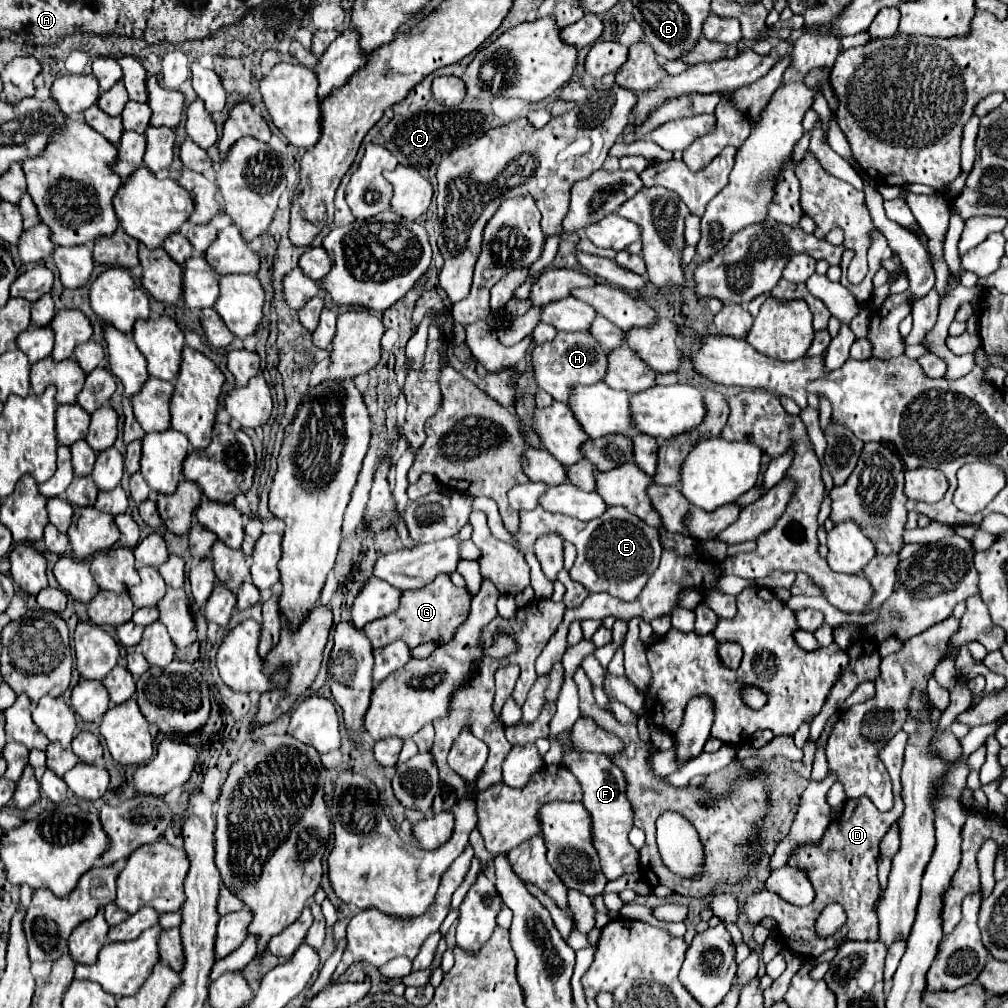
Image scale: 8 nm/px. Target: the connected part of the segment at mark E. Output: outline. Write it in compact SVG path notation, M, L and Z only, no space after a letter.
M614 506L604 512L604 516L594 518L590 522L580 522L576 518L568 518L562 514L552 514L542 508L520 512L520 530L516 540L520 550L526 552L536 544L538 536L558 534L562 540L572 542L578 550L578 562L574 570L570 570L570 578L584 584L590 592L606 592L624 602L636 600L644 590L644 584L654 574L662 554L660 534L642 522L638 516L630 514L626 508Z

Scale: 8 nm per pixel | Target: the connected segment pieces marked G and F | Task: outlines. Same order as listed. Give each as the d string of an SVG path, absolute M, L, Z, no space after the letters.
M440 574L420 590L402 592L398 610L394 610L392 614L388 614L384 618L370 622L364 628L364 632L370 638L374 648L382 648L394 640L404 640L410 648L414 648L422 642L428 642L428 640L436 640L442 644L442 642L450 640L454 630L464 622L464 618L468 616L468 608L470 608L470 596L468 596L466 588L456 588L450 582L448 574Z
M570 732L558 734L558 742L562 746L562 766L566 766L580 782L584 798L582 804L592 816L594 828L594 846L600 852L602 872L608 878L620 878L628 872L638 872L638 850L628 842L628 832L632 828L632 804L626 798L626 780L624 772L612 764L608 754L598 752L578 752L574 748Z

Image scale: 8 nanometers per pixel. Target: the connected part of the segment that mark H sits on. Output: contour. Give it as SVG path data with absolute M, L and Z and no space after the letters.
M558 332L552 342L534 348L532 364L538 386L552 394L554 400L568 402L572 388L604 380L604 372L608 370L608 350L604 350L602 344L596 344L596 338L592 338L590 332Z

